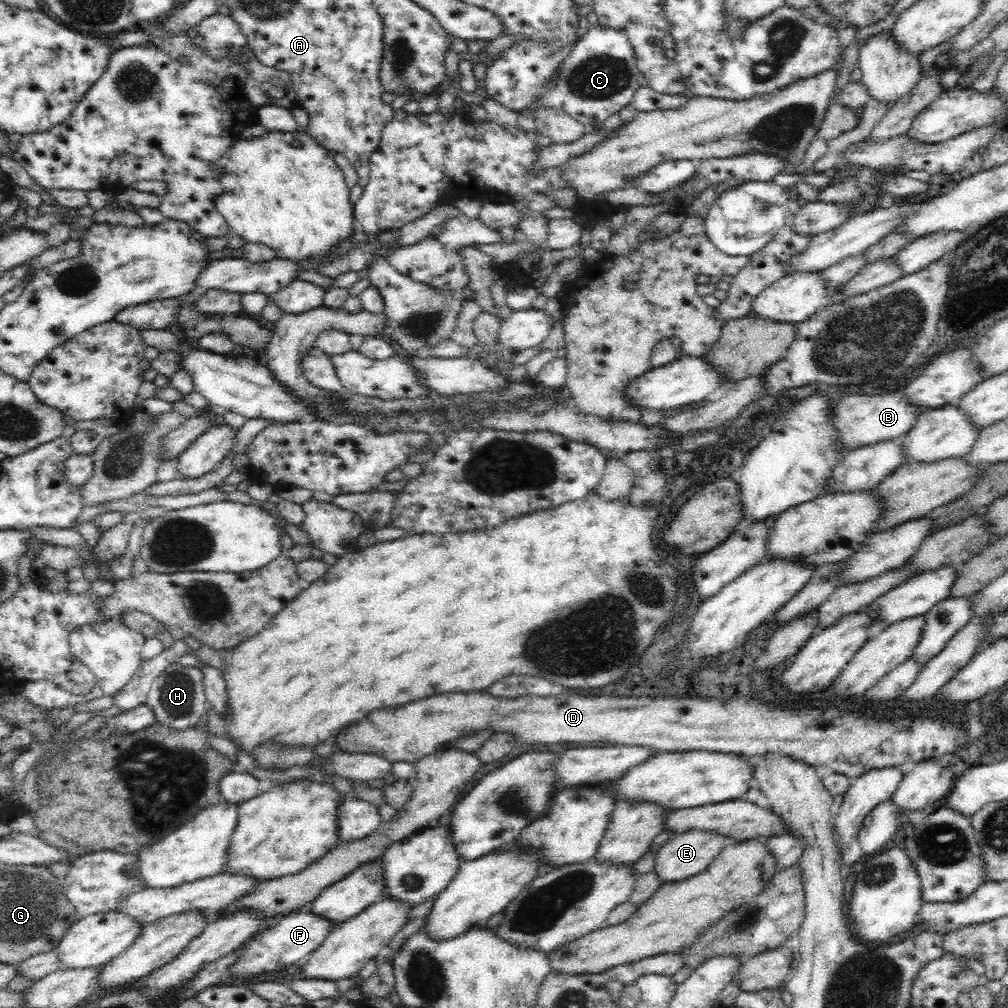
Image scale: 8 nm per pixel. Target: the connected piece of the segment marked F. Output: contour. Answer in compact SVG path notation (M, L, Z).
M305 908L296 910L296 912L280 918L274 927L255 933L255 938L249 943L247 952L243 953L230 971L234 976L240 976L241 980L248 980L252 976L258 976L259 973L284 970L287 966L300 963L316 953L334 927L331 920L321 918L310 910Z

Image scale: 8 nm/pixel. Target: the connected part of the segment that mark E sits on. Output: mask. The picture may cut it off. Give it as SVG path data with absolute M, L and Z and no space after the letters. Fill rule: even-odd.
M692 829L675 833L655 853L654 869L662 882L678 882L700 874L709 864L712 864L724 847L729 843L727 838L716 831Z

